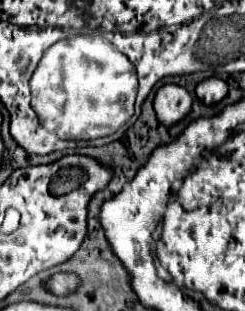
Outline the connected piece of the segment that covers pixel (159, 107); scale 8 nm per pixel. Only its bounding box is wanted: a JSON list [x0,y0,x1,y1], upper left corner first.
[154,85,192,127]

